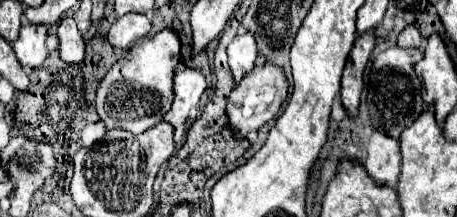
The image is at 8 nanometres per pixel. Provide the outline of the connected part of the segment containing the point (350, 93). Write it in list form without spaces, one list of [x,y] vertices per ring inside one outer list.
[[[374,32],[358,36],[356,42],[354,42],[354,48],[348,56],[344,74],[342,74],[342,92],[340,92],[340,96],[342,96],[342,104],[348,112],[348,116],[352,116],[352,118],[358,116],[360,94],[362,94],[362,88],[364,88],[362,74],[364,74],[364,68],[368,64],[368,58],[374,50],[374,44],[376,44],[376,34]]]

